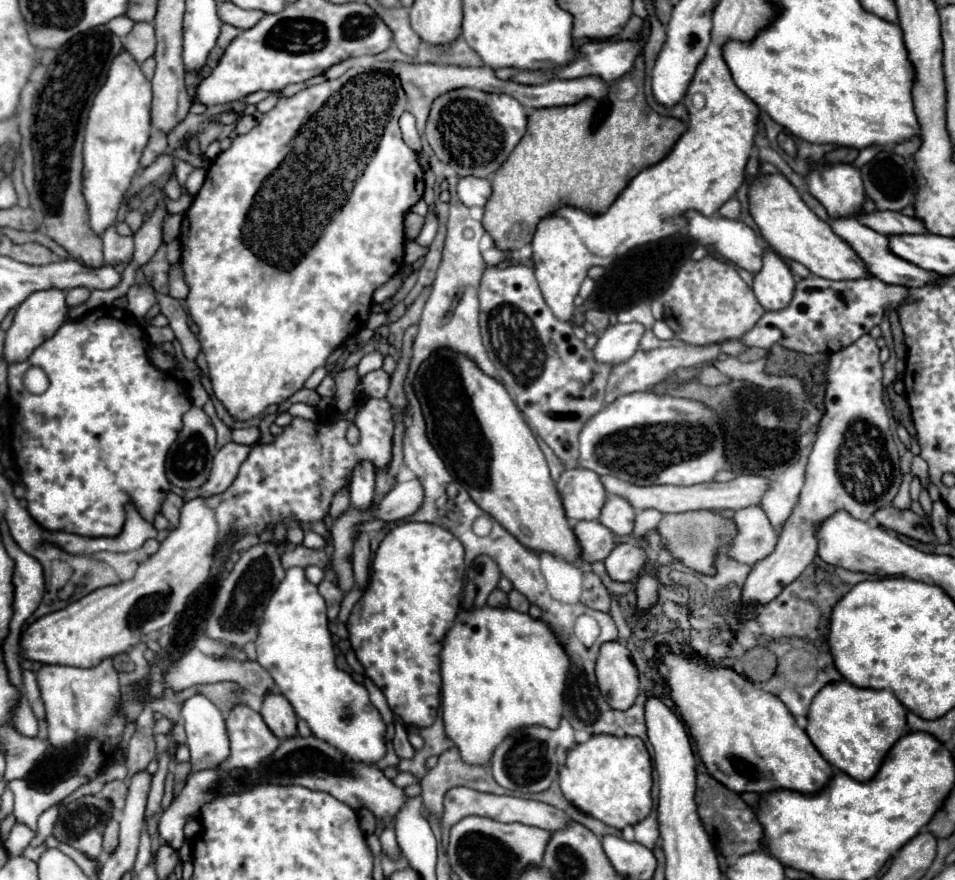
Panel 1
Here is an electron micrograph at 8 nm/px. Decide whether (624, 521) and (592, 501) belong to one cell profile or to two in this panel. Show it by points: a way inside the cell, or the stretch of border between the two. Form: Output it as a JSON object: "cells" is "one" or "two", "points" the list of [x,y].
{"cells":"two","points":[[597,520],[599,518],[600,510],[603,508],[607,496]]}

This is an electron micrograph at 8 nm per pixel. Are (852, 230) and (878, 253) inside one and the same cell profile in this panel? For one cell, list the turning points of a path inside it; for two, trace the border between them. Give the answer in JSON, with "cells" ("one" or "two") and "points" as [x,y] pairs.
{"cells":"one","points":[[876,248]]}

